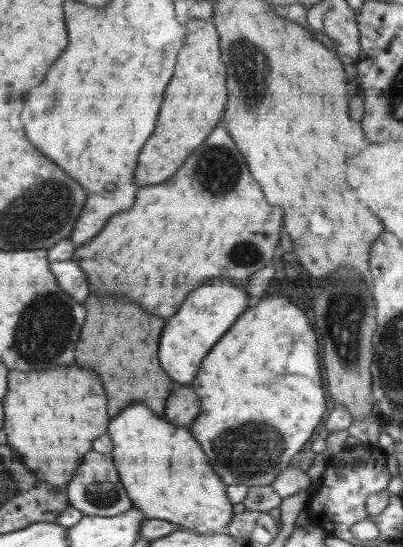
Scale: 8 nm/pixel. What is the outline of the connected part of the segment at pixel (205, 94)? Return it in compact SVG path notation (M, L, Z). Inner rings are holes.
M189 19L185 43L179 49L173 79L167 85L165 101L159 111L157 127L139 153L137 185L155 185L169 179L181 163L191 155L197 145L215 129L223 117L227 103L225 89L225 65L219 57L219 41L216 27L211 19Z

